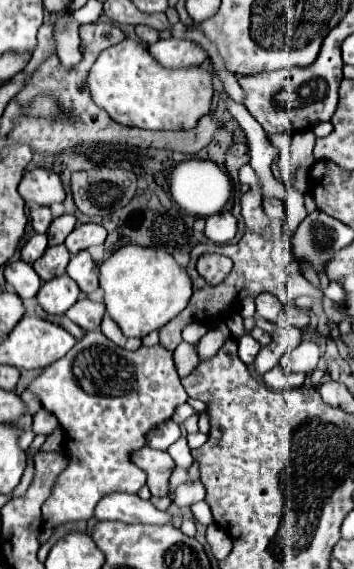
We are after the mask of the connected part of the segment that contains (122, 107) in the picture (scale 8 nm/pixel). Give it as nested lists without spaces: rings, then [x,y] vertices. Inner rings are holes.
[[[125,38],[105,48],[87,76],[87,90],[93,102],[117,124],[143,130],[189,130],[211,108],[213,74],[203,66],[167,70],[149,54],[147,46]]]

